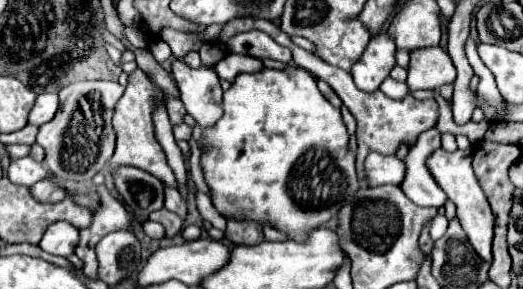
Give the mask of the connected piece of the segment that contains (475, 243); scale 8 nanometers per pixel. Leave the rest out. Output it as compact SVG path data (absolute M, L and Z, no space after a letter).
M475 146L467 150L457 149L456 152L446 152L446 150L436 150L430 158L428 158L428 168L432 172L432 176L436 178L436 182L440 184L440 188L446 192L446 196L456 204L456 216L472 244L472 248L476 250L476 254L484 260L490 262L492 260L492 234L494 234L494 214L490 210L490 204L486 200L484 190L480 188L474 172L472 172L472 153Z

